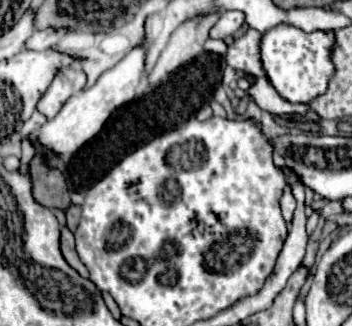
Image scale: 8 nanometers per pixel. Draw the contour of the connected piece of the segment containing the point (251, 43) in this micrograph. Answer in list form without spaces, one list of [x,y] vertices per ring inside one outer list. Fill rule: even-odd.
[[[248,29],[240,39],[236,39],[228,47],[228,55],[226,55],[228,65],[244,71],[246,75],[264,77],[266,73],[264,73],[262,61],[260,61],[260,37],[262,37],[262,33]]]

